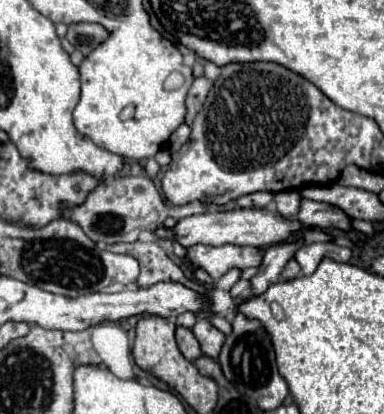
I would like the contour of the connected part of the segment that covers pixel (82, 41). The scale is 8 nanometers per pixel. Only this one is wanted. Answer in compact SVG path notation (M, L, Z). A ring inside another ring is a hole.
M75 23L75 25L69 25L69 33L67 33L67 39L83 55L89 55L107 37L109 37L109 31L103 25L97 25L97 23Z

